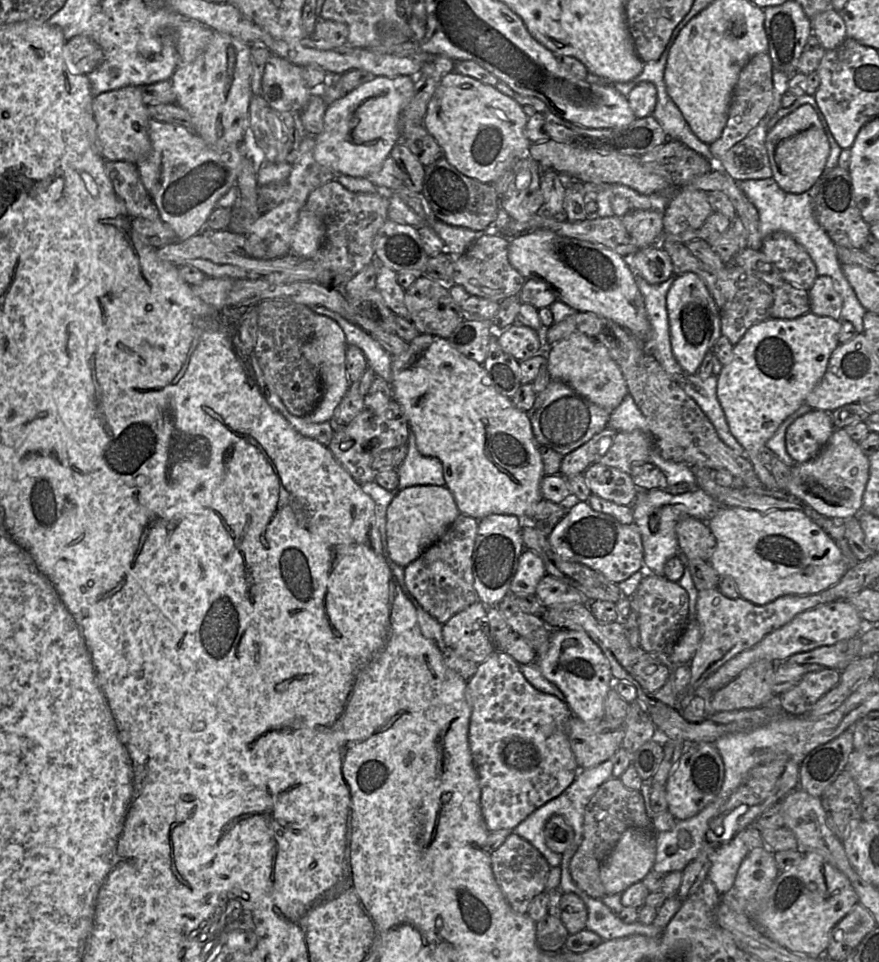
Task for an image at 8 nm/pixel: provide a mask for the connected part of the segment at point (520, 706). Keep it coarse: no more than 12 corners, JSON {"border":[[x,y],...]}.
{"border":[[495,650],[467,681],[489,832],[581,769],[566,702]]}

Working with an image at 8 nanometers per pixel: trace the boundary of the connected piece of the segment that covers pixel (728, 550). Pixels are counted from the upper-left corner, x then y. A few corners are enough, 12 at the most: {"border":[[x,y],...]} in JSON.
{"border":[[720,506],[708,562],[765,605],[848,569],[802,510]]}

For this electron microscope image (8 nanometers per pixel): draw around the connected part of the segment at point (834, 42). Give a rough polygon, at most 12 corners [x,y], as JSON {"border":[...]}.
{"border":[[840,12],[810,19],[812,33],[826,50],[847,38]]}

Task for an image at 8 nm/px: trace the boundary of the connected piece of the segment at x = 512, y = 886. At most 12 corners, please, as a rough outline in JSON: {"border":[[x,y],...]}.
{"border":[[513,832],[491,853],[493,878],[508,904],[527,914],[550,869]]}

